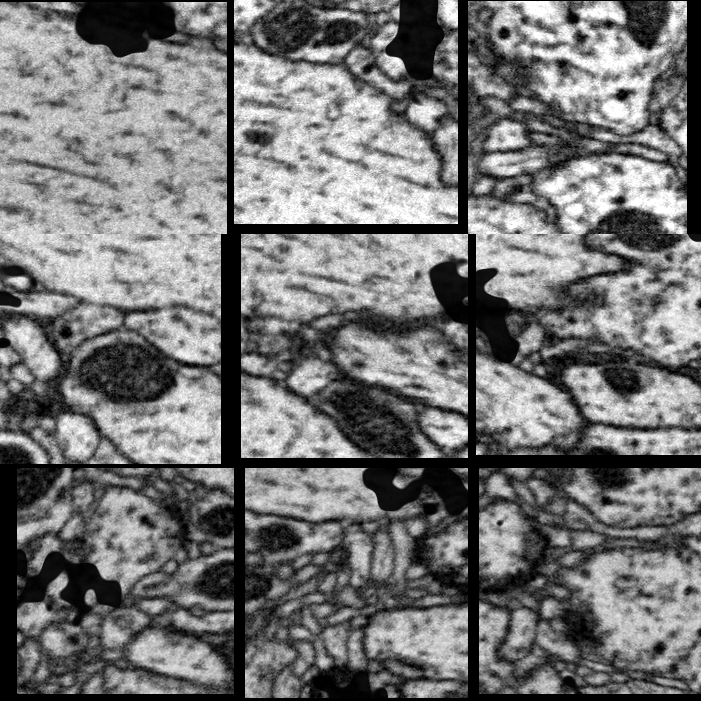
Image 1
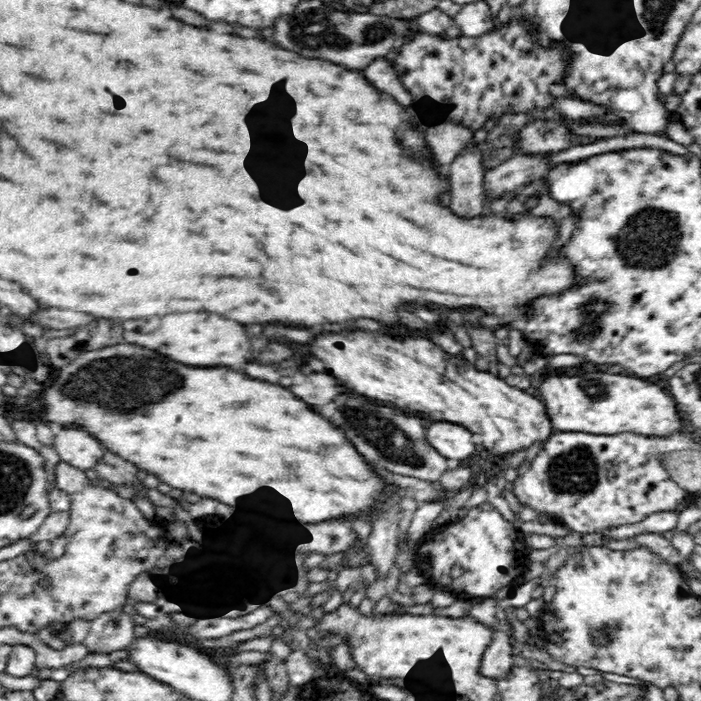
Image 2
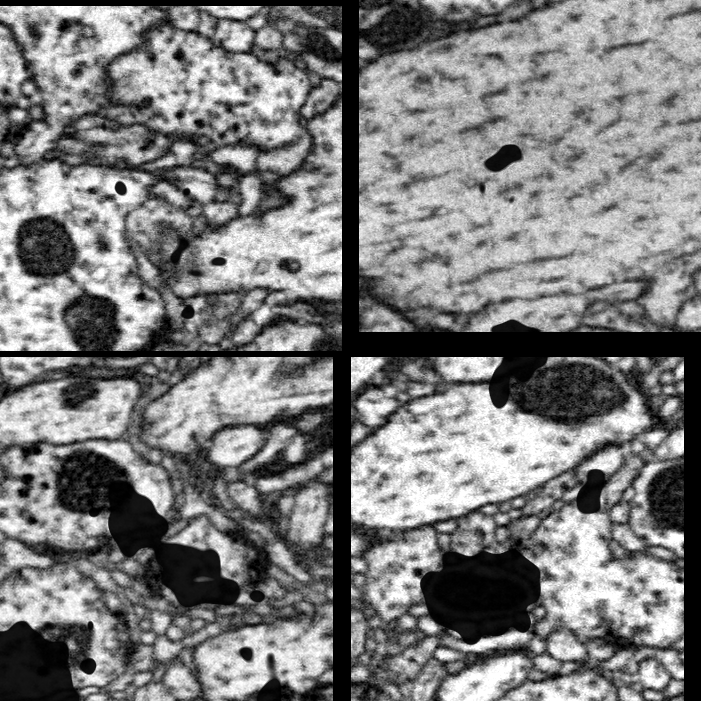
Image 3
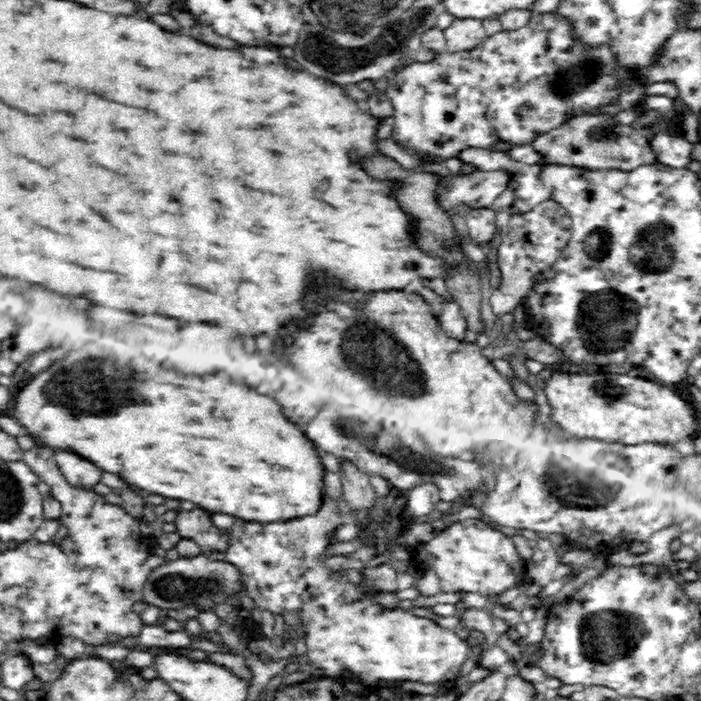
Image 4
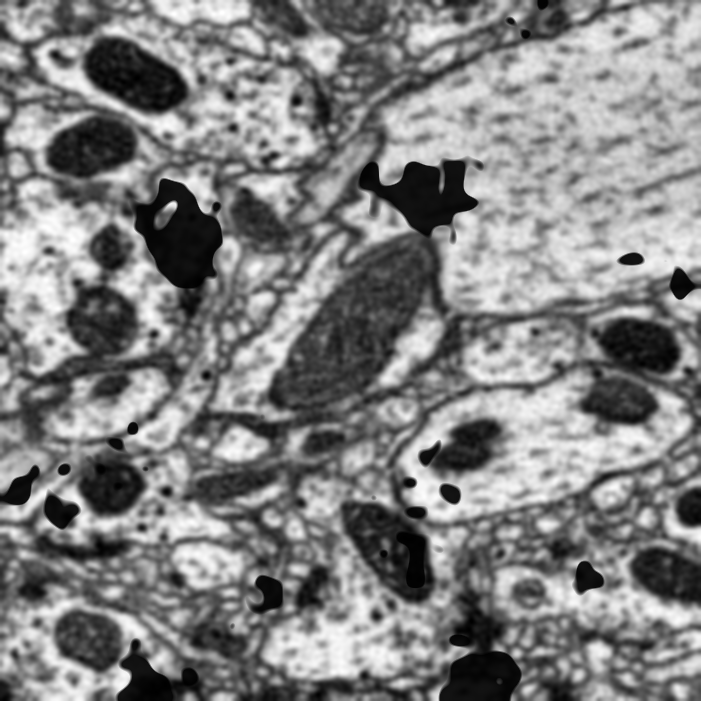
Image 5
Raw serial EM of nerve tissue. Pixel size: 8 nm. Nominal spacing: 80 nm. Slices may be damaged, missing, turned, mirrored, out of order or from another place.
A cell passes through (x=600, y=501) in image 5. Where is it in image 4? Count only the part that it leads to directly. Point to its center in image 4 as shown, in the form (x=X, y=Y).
(x=79, y=473)

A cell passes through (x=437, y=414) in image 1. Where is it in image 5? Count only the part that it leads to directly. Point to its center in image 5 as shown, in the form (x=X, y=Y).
(x=239, y=445)

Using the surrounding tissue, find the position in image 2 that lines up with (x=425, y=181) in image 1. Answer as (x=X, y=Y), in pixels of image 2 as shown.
(x=439, y=202)

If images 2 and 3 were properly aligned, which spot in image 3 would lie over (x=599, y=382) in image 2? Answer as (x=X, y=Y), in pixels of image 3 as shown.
(x=66, y=389)

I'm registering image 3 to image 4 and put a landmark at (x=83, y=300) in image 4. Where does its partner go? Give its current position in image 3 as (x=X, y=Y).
(x=633, y=277)

